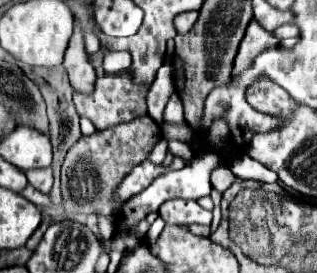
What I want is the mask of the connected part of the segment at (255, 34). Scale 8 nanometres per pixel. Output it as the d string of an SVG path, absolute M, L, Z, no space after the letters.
M255 19L249 23L247 33L241 41L239 53L235 57L235 67L233 67L233 77L239 77L243 71L247 71L247 67L251 67L255 55L263 53L265 49L277 47L279 39L275 39L269 31L265 31Z

